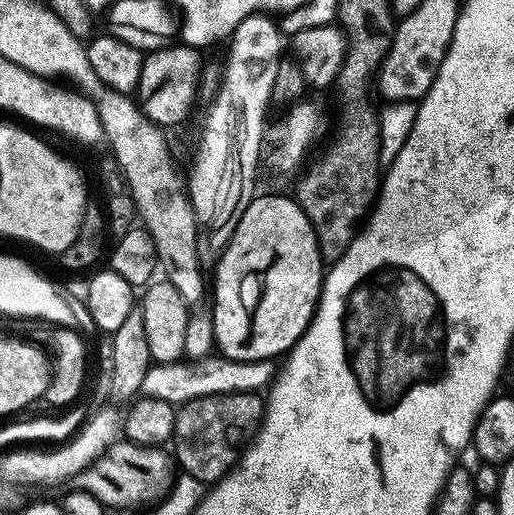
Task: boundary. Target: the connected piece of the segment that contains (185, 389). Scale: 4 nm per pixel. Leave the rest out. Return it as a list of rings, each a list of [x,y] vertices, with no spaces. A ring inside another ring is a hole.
[[[214,352],[207,358],[195,358],[180,362],[158,362],[150,365],[141,385],[141,394],[164,402],[180,404],[203,396],[233,394],[234,392],[261,392],[272,383],[275,366],[272,361],[236,362]]]

